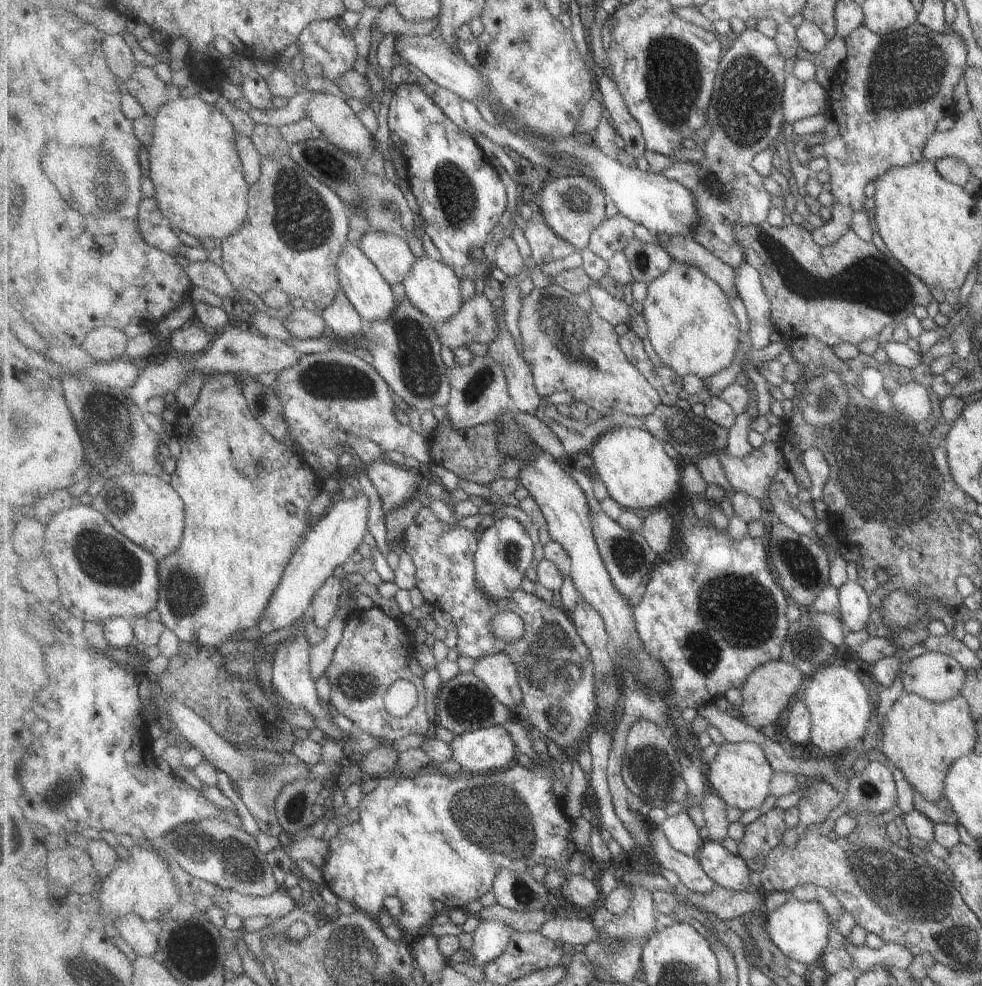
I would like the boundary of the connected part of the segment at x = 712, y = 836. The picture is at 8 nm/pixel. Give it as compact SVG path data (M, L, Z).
M711 786L704 788L704 797L701 808L708 829L708 836L711 841L721 842L727 836L729 828L729 818L727 818L727 808L729 805L726 800L717 794Z

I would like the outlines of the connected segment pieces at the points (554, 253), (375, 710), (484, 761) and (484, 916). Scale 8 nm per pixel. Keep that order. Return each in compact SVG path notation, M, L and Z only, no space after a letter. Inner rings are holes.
M539 206L533 207L533 213L526 221L523 232L529 241L531 257L538 267L567 255L578 252L576 246L559 236L548 224Z
M381 608L356 610L346 619L343 636L325 670L331 685L329 700L336 710L350 719L355 729L393 742L409 735L432 733L434 728L434 723L427 720L427 690L423 687L423 680L415 676L409 666L416 643L407 644L407 632L400 618L389 618ZM401 679L412 680L418 686L420 699L415 710L407 716L396 717L386 709L385 695Z
M493 725L476 731L456 735L450 742L453 760L457 762L462 773L491 774L501 768L507 768L507 764L515 757L515 742L511 734L503 728L503 725Z
M502 904L483 907L475 917L479 921L504 922L517 932L537 932L545 924L545 921L553 915L551 909L541 909L540 911L514 911L504 907Z

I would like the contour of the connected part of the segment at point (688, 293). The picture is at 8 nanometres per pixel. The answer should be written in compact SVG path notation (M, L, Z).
M674 261L665 274L650 284L642 314L647 322L647 336L651 346L663 364L670 366L682 376L694 374L705 381L735 362L743 332L739 330L739 320L733 312L729 297L722 286L709 278L699 267L677 261Z

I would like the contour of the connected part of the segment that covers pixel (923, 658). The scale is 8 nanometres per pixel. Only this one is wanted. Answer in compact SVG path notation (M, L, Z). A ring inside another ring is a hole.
M924 651L905 664L902 690L930 701L943 702L959 695L965 668L946 654Z

